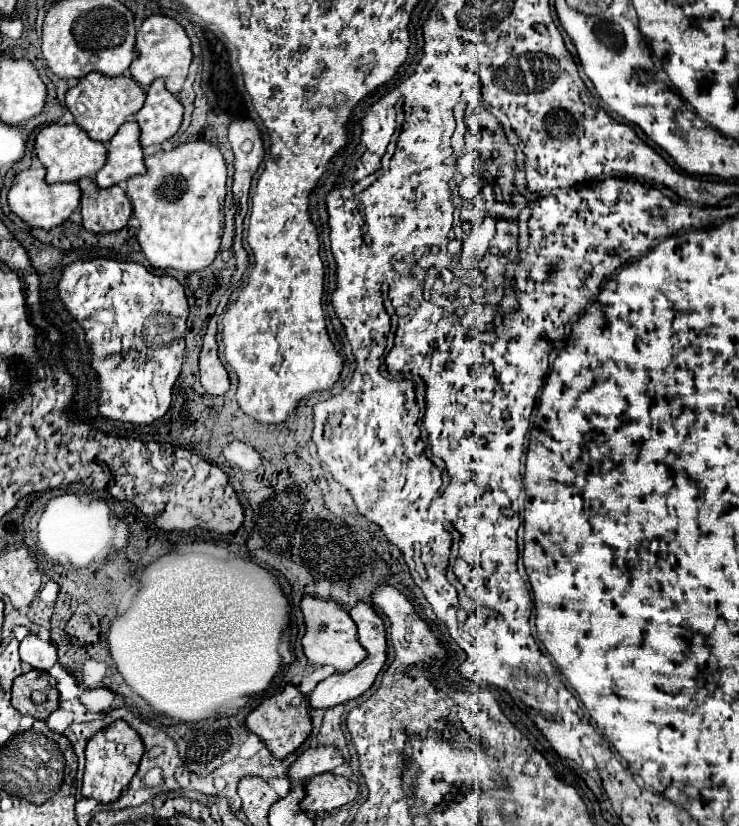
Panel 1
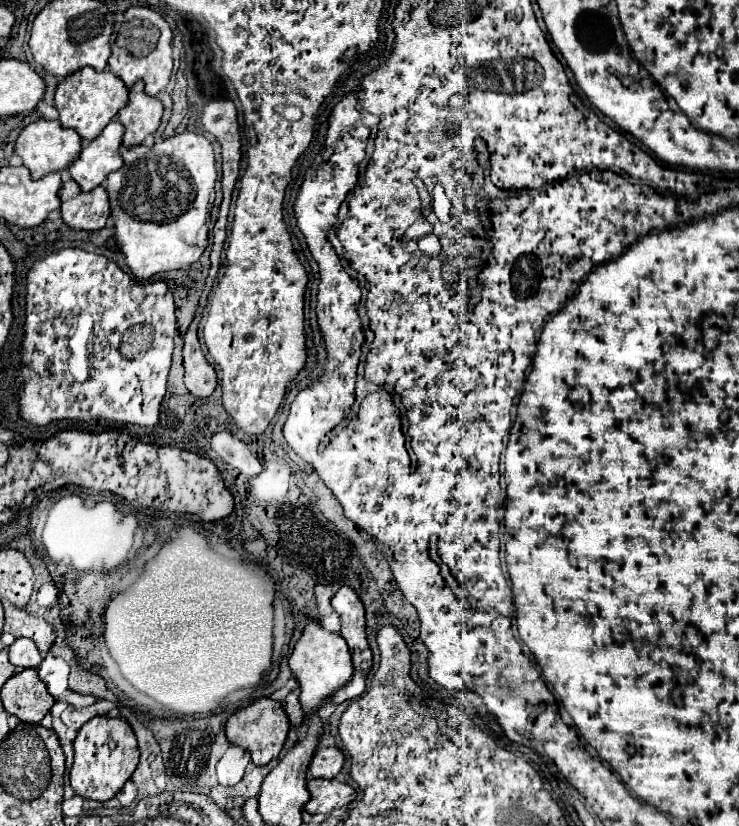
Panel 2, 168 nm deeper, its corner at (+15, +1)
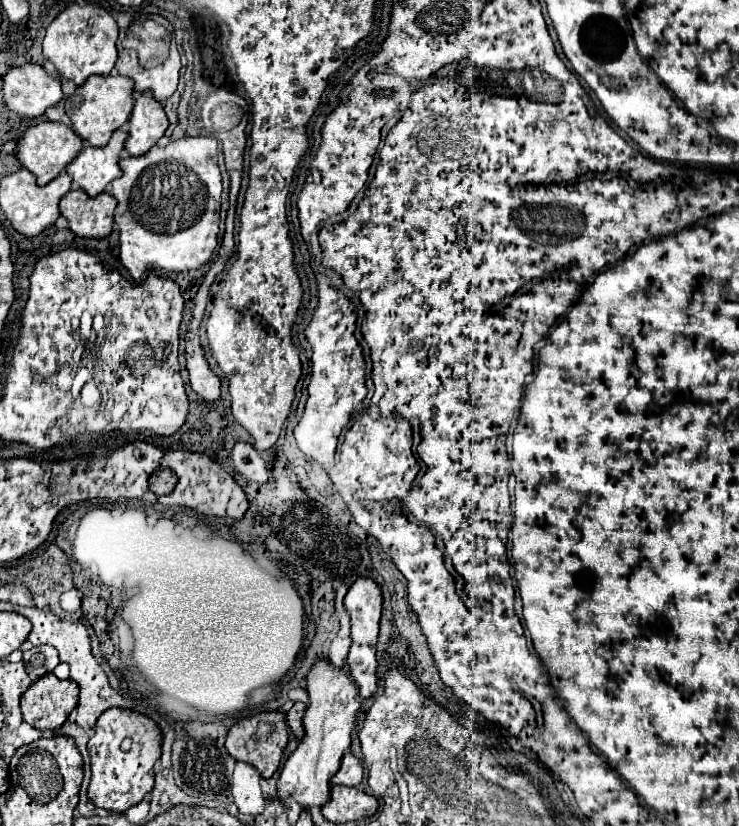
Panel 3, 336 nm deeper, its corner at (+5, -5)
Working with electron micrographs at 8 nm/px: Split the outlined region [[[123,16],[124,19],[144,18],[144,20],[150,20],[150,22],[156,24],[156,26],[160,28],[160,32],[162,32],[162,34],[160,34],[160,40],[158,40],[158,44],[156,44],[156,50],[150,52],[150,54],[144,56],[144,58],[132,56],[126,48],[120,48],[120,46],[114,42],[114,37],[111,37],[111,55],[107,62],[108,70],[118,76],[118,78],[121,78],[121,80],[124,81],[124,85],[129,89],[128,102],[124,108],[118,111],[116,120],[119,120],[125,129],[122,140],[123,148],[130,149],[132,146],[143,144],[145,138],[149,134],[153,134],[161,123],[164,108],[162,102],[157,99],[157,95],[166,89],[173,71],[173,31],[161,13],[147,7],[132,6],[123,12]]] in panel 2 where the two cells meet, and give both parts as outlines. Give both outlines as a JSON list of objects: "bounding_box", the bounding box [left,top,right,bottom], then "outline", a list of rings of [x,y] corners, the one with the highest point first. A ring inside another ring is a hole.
[{"bounding_box":[107,6,173,97],"outline":[[[132,6],[123,12],[123,16],[124,19],[144,18],[144,20],[150,20],[152,24],[156,24],[156,26],[160,28],[160,32],[162,32],[162,34],[160,34],[160,40],[158,40],[158,44],[156,44],[156,50],[154,50],[154,52],[150,52],[150,54],[148,54],[148,56],[144,56],[144,58],[136,58],[136,56],[132,56],[126,48],[120,48],[120,46],[114,42],[114,37],[111,37],[111,55],[107,62],[108,70],[118,76],[118,78],[121,78],[128,89],[132,88],[137,81],[143,80],[145,92],[150,96],[157,97],[158,93],[166,89],[168,86],[171,78],[170,75],[173,71],[173,31],[171,30],[171,26],[166,22],[166,19],[164,19],[161,13],[147,7],[142,8],[142,6]]]},{"bounding_box":[116,80,163,149],"outline":[[[143,80],[137,81],[129,89],[126,106],[118,111],[116,117],[125,129],[123,148],[130,149],[143,144],[145,138],[160,125],[163,113],[162,102],[145,92]]]}]

